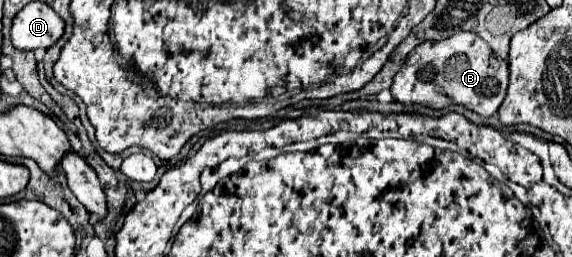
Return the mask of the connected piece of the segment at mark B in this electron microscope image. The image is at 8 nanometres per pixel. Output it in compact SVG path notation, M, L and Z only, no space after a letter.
M459 31L443 41L427 41L415 47L401 71L393 77L391 95L401 105L425 105L443 109L447 105L463 105L481 117L497 113L505 99L509 83L507 63L491 55L489 45L469 31Z

